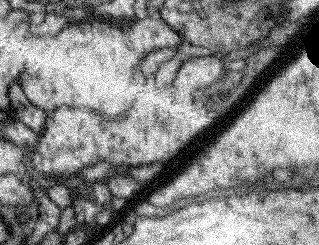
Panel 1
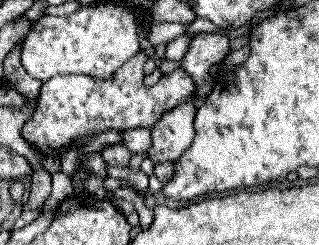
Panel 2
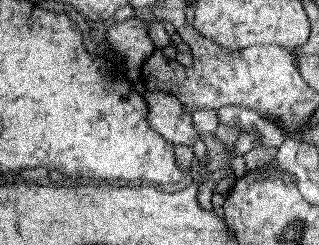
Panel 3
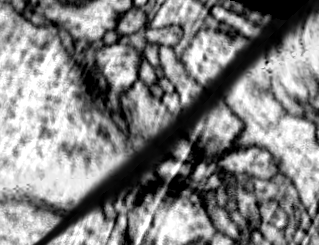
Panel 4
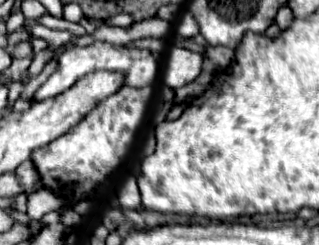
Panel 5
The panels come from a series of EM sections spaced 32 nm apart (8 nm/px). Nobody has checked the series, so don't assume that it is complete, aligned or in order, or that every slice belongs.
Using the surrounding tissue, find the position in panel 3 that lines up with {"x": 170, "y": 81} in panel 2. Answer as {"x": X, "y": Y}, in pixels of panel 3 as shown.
{"x": 164, "y": 65}

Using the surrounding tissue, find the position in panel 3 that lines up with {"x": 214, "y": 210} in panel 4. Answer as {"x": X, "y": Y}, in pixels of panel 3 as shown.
{"x": 305, "y": 186}

